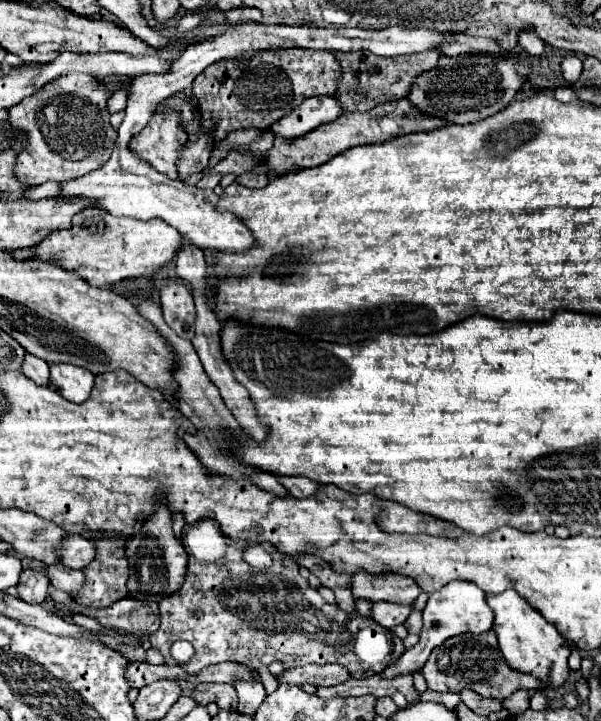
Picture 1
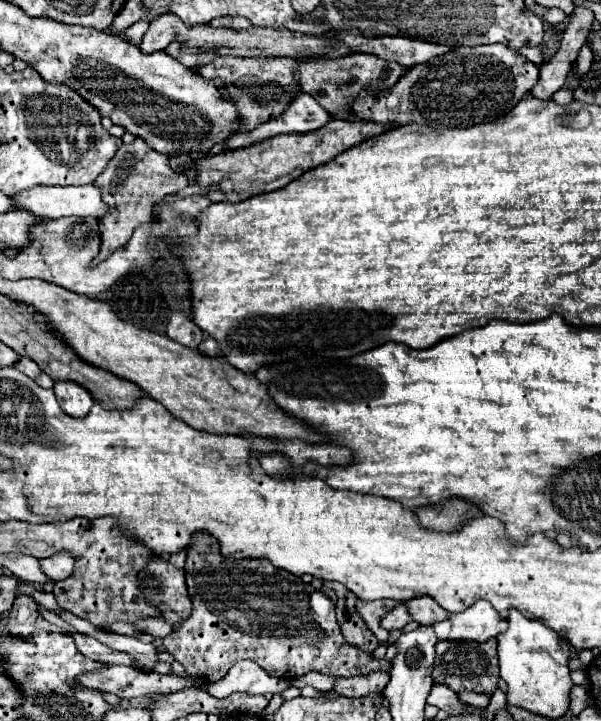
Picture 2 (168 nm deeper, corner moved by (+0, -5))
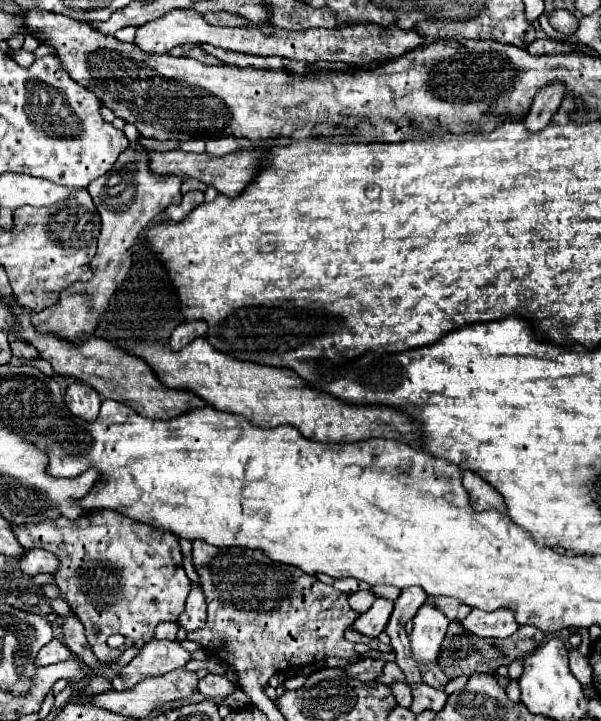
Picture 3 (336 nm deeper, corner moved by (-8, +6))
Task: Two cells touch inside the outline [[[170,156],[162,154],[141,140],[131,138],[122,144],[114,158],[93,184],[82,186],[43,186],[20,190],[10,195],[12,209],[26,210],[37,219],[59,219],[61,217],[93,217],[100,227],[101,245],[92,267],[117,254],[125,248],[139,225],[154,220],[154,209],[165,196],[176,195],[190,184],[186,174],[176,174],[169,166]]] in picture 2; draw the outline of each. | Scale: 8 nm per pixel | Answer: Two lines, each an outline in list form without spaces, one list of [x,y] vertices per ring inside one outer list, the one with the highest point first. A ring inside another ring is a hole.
[[[131,138],[131,141],[117,149],[114,158],[97,176],[93,184],[100,189],[101,198],[109,210],[104,216],[96,218],[100,227],[101,245],[91,262],[92,267],[125,248],[139,225],[151,223],[155,217],[154,209],[165,196],[176,195],[190,184],[186,174],[176,174],[175,169],[169,166],[169,158],[167,154],[152,150],[141,138]]]
[[[94,184],[82,186],[43,186],[38,185],[28,190],[20,190],[10,195],[12,209],[26,210],[37,219],[59,219],[61,217],[99,218],[108,213],[109,207],[101,198],[100,189]]]

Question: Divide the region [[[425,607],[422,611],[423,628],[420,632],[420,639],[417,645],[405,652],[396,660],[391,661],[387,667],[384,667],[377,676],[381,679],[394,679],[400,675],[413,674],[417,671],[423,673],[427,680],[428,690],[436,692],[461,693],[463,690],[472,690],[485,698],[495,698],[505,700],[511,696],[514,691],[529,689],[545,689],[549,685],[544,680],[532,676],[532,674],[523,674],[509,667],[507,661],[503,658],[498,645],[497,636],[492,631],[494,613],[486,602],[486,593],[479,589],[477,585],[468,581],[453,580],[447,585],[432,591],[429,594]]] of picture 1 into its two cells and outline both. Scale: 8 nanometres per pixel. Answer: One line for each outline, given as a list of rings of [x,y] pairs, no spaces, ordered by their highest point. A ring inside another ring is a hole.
[[[453,580],[447,585],[432,591],[429,594],[425,607],[422,611],[423,628],[420,632],[420,639],[417,645],[405,652],[396,660],[391,661],[384,667],[377,676],[381,679],[394,679],[400,675],[413,674],[420,671],[429,660],[431,651],[442,645],[450,637],[463,633],[479,634],[492,630],[494,613],[486,602],[486,593],[477,585],[468,581]]]
[[[485,631],[483,633],[463,633],[450,637],[431,651],[429,660],[420,669],[427,680],[428,690],[436,692],[461,693],[463,690],[472,690],[485,698],[505,700],[514,691],[529,689],[545,689],[549,685],[544,680],[523,674],[509,667],[503,658],[495,633]]]

